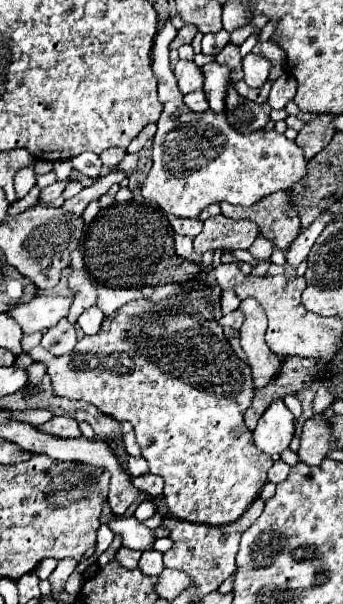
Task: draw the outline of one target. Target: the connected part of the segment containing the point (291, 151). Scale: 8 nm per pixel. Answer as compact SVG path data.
M167 20L155 36L153 44L153 74L159 80L159 98L163 102L163 114L157 122L157 134L153 138L153 166L143 184L143 196L147 200L155 200L167 214L179 218L197 218L205 206L229 202L239 206L253 206L265 196L271 196L279 190L289 190L295 182L299 182L307 174L307 160L295 140L287 140L285 134L277 134L275 130L257 130L251 134L237 132L225 114L217 114L213 110L193 112L185 106L183 94L177 88L177 78L169 66L169 44L177 36L177 28Z

